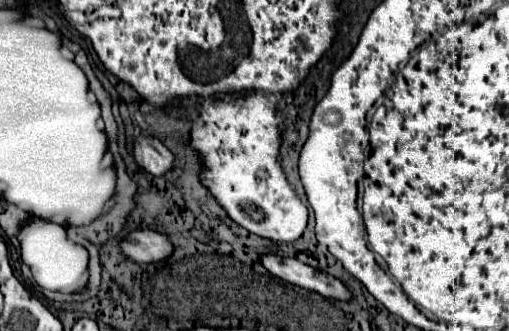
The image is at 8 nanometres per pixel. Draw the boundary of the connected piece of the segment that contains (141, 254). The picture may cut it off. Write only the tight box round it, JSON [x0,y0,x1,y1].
[120,229,172,265]

